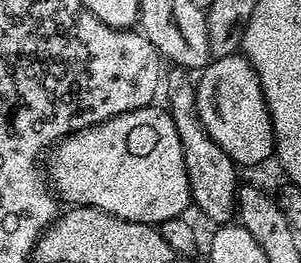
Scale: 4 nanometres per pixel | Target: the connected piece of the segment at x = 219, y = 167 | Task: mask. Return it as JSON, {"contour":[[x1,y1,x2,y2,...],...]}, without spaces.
{"contour":[[173,68,171,72,165,76,165,96,167,92,167,109,173,118,174,125,177,128,178,137,181,138,181,146,185,154,186,173,189,174,191,199,194,205,200,209,214,225,222,226,228,223,232,216,236,213,238,203,239,181,237,182,237,173,239,173,237,165,232,158,213,141,211,136,205,130,200,116,198,115,197,100,194,81,189,80,190,76,184,69]]}

